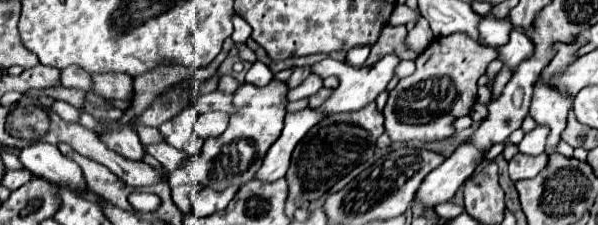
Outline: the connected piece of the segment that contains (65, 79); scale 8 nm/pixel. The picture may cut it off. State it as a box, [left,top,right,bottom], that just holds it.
[59,66,91,90]

